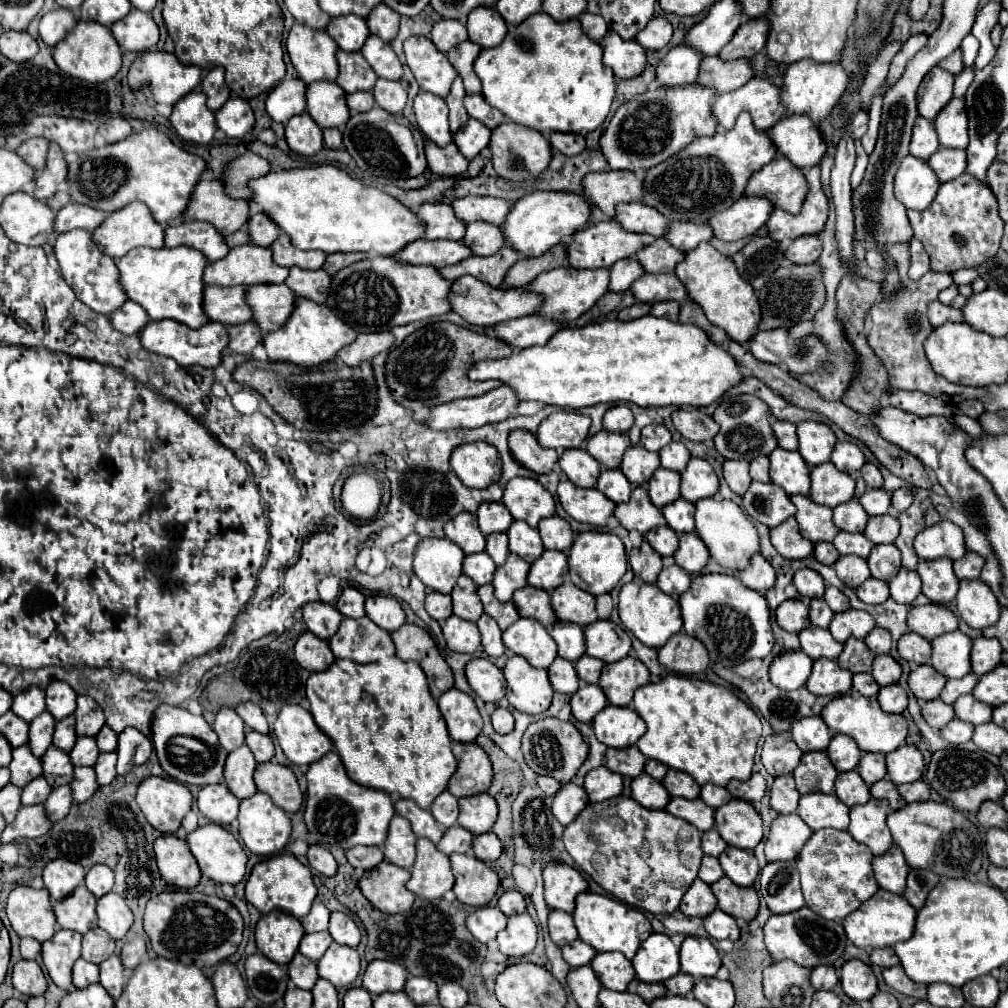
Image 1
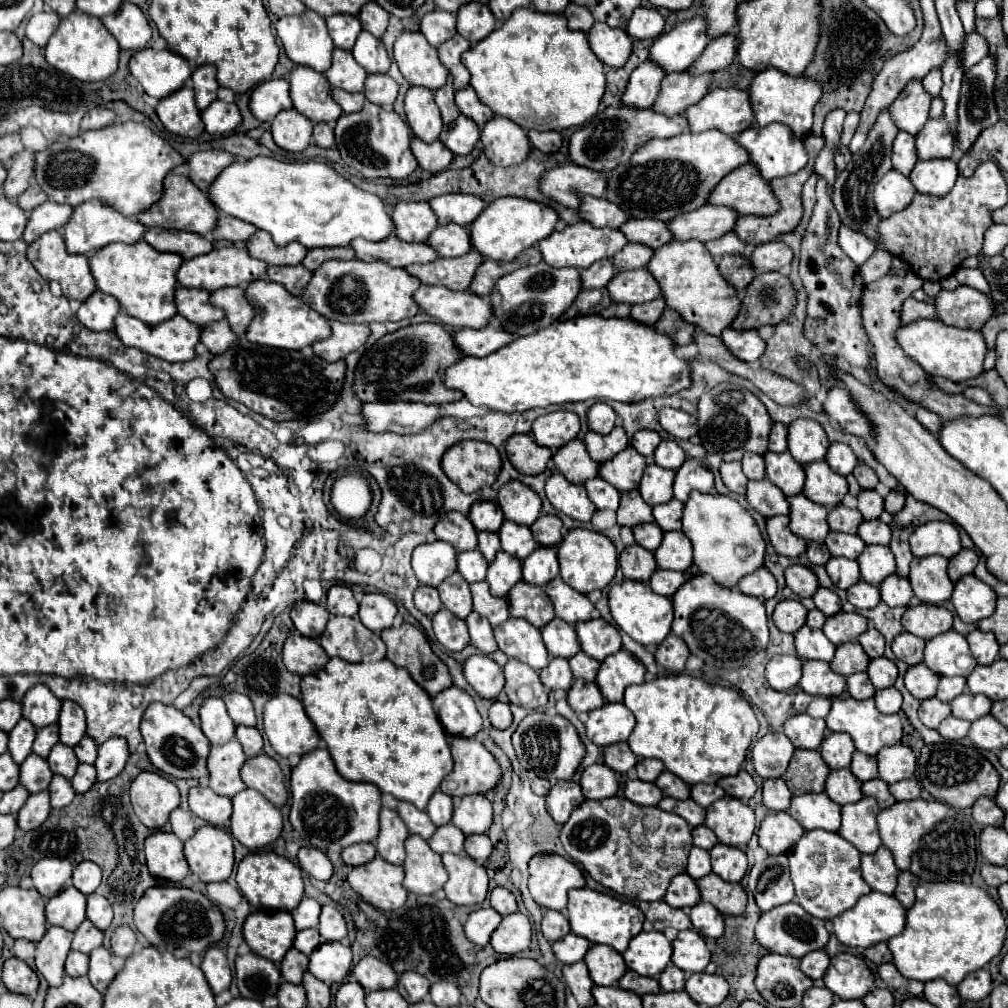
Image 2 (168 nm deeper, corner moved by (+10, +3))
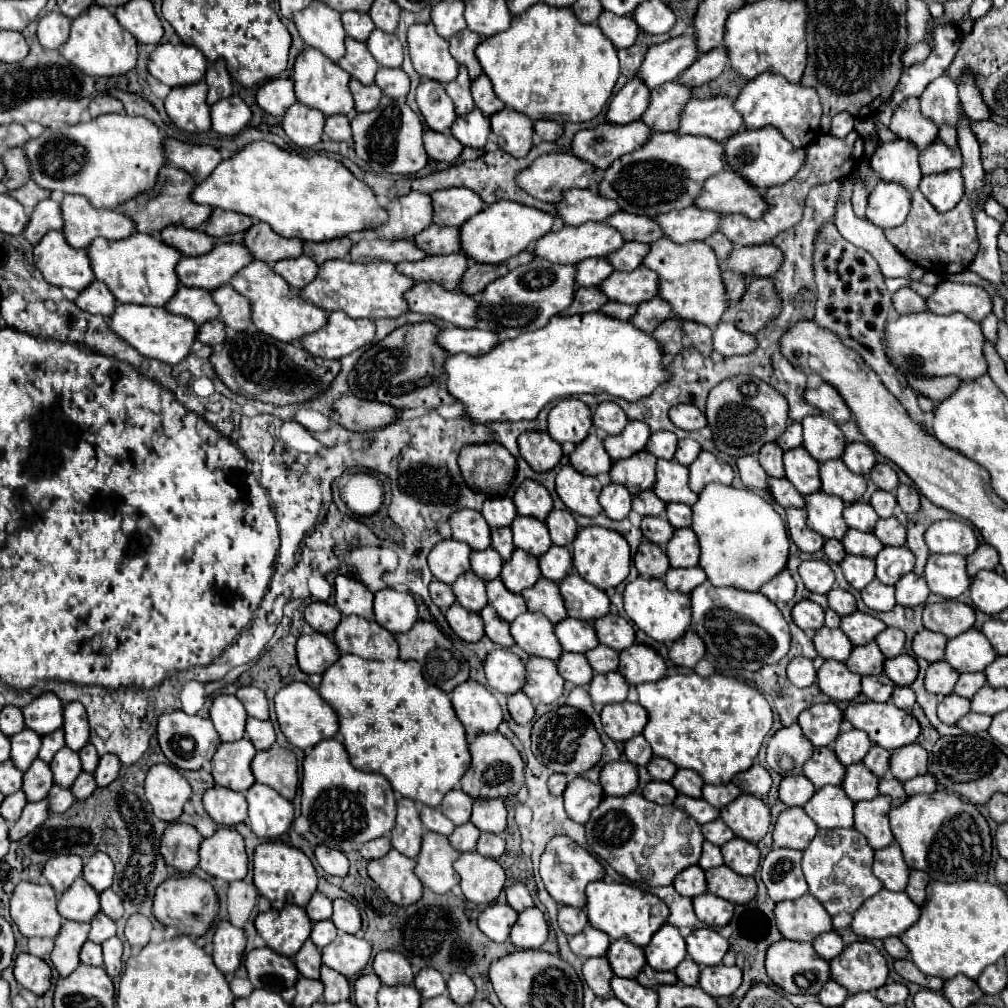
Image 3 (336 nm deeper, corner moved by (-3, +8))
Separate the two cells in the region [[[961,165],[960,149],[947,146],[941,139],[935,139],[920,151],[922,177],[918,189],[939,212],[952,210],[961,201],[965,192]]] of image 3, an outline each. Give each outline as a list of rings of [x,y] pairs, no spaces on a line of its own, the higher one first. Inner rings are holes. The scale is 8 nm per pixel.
[[[935,139],[931,145],[920,151],[919,167],[922,175],[946,173],[948,170],[960,169],[961,165],[960,149],[947,146],[941,139]]]
[[[960,169],[922,175],[918,189],[939,212],[955,208],[965,192]]]

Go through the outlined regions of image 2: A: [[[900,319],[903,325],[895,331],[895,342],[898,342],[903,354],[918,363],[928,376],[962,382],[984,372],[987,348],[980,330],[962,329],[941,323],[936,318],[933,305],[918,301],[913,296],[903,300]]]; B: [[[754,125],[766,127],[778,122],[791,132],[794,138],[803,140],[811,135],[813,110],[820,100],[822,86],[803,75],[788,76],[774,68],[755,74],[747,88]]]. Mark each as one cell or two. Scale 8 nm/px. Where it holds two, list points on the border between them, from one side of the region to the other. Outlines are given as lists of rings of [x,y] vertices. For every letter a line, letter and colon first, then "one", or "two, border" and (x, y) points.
A: two, border (935, 318), (916, 318), (903, 324)
B: one

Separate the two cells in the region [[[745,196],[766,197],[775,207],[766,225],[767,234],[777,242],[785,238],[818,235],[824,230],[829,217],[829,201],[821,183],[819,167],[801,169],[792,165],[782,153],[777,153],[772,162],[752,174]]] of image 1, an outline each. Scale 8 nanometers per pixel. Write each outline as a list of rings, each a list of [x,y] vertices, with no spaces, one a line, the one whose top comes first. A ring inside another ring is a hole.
[[[777,153],[772,162],[749,178],[745,196],[766,197],[775,209],[799,214],[809,191],[805,171]]]
[[[813,166],[805,171],[809,182],[807,198],[799,214],[774,209],[766,225],[767,234],[777,242],[785,238],[798,239],[800,236],[818,235],[824,230],[829,217],[829,201],[821,183],[819,167]]]

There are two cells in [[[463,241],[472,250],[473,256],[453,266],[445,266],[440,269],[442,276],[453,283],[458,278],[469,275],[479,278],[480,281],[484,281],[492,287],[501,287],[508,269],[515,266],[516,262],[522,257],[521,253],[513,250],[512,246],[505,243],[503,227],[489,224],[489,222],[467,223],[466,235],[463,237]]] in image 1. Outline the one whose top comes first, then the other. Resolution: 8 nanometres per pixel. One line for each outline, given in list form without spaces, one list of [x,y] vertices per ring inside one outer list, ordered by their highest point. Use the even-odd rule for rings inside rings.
[[[483,221],[467,223],[463,241],[476,256],[491,256],[506,245],[503,227]]]
[[[506,244],[496,254],[491,254],[491,256],[473,255],[453,266],[445,266],[440,269],[440,272],[444,278],[453,283],[458,278],[469,275],[479,278],[480,281],[484,281],[492,287],[501,287],[508,269],[515,266],[521,257],[521,253]]]

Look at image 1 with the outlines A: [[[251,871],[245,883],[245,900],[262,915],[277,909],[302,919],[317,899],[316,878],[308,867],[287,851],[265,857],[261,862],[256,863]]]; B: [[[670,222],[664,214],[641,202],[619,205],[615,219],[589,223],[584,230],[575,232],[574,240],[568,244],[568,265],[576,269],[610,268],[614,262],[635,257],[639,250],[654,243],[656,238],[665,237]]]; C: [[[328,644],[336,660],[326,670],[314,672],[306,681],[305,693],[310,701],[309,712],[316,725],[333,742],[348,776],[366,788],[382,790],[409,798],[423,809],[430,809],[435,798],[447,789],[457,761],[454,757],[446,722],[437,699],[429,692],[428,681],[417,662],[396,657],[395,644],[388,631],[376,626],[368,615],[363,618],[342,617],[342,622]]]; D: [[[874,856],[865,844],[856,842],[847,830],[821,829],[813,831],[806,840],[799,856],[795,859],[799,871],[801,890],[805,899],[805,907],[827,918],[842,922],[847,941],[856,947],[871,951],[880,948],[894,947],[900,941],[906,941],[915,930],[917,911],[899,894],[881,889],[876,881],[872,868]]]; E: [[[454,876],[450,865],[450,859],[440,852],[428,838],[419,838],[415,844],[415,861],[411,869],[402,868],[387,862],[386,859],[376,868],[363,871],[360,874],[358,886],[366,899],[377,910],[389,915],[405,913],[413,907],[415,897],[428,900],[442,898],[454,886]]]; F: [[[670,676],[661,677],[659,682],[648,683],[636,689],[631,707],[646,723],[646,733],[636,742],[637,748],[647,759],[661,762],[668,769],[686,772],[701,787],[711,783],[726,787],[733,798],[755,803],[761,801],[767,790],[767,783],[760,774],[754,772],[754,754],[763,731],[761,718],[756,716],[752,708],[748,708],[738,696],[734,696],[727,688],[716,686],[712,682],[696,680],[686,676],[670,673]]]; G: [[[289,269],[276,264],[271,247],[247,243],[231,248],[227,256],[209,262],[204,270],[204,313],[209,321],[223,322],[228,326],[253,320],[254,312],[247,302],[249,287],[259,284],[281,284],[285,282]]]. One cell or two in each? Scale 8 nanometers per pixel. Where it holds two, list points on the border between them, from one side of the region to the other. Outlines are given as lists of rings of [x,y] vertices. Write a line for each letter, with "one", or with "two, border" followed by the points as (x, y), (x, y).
A: one
B: two, border (614, 219), (628, 230), (645, 232), (656, 237)
C: two, border (394, 644), (393, 654), (388, 657), (367, 663), (356, 662), (352, 659), (348, 660)
D: two, border (881, 889), (866, 899), (841, 921)
E: two, border (410, 870), (409, 878), (404, 885), (415, 896)
F: two, border (752, 772), (744, 780), (732, 778), (726, 786)
G: two, border (205, 285), (231, 286), (243, 284), (249, 286)

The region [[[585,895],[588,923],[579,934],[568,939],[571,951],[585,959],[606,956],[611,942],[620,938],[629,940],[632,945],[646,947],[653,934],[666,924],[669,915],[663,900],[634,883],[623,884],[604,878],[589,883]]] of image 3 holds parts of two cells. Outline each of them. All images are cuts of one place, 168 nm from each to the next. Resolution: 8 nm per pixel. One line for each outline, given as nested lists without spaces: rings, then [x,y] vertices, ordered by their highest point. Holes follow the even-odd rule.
[[[604,878],[589,883],[585,895],[588,923],[607,934],[612,941],[623,938],[632,942],[632,945],[646,947],[653,934],[666,924],[669,915],[669,909],[663,900],[634,883],[623,884]]]
[[[589,923],[579,934],[568,939],[571,951],[585,959],[606,956],[611,942],[612,939],[607,934],[593,928]]]

